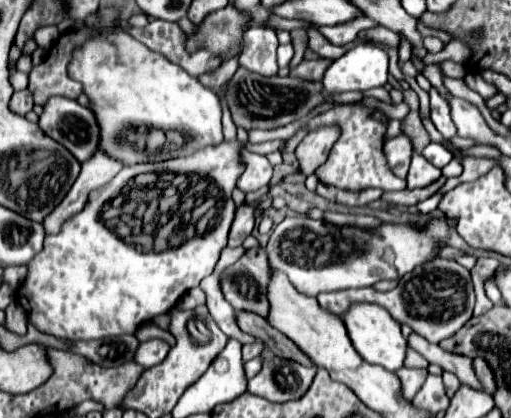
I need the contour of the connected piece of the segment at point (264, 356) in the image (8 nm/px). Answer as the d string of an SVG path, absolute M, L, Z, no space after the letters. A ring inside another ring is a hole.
M267 346L261 352L261 370L255 378L247 382L247 392L255 396L263 396L271 402L287 402L297 400L307 392L315 368L303 368L293 360L281 358L273 354Z

